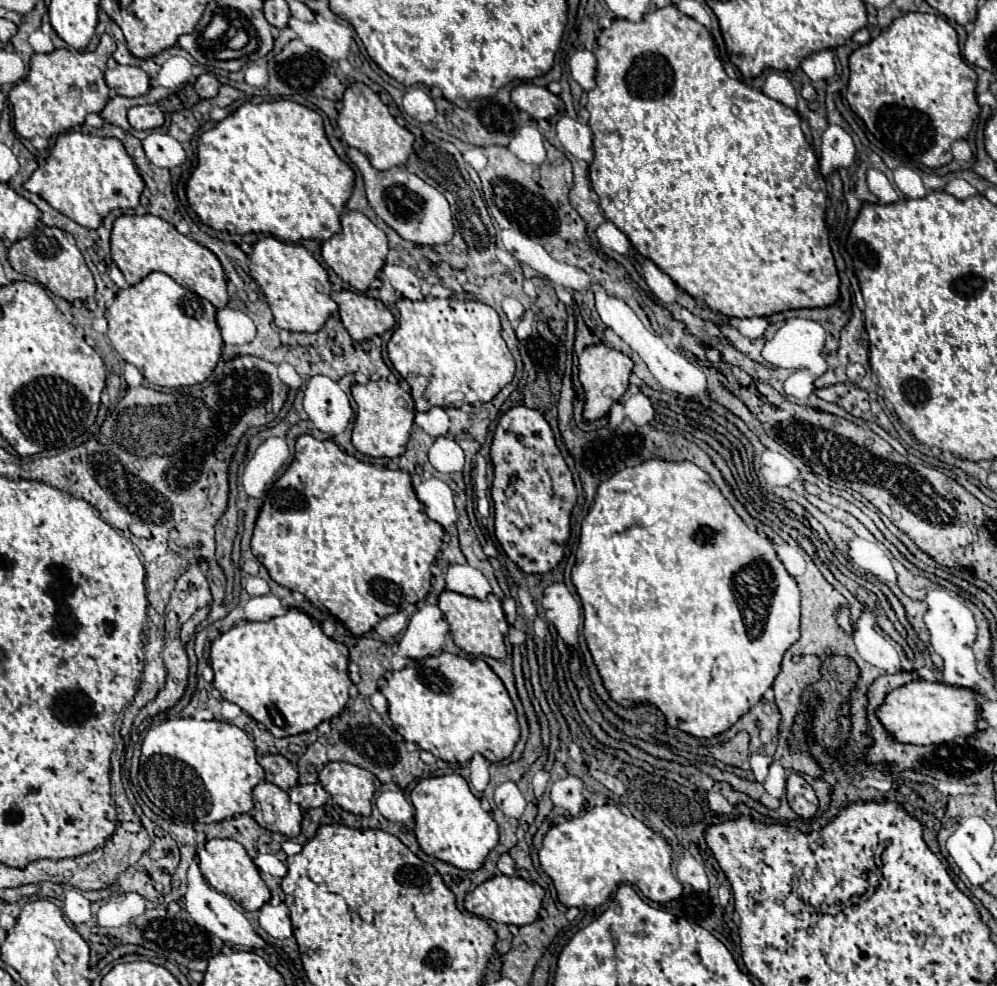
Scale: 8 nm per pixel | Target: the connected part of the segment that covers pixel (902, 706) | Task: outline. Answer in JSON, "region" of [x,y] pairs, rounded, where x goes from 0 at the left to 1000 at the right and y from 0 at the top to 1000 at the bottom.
{"region":[[[915,691],[893,701],[885,715],[879,719],[879,727],[901,754],[913,756],[935,756],[951,754],[961,747],[973,747],[981,741],[981,711],[975,699],[949,697],[945,693]]]}

